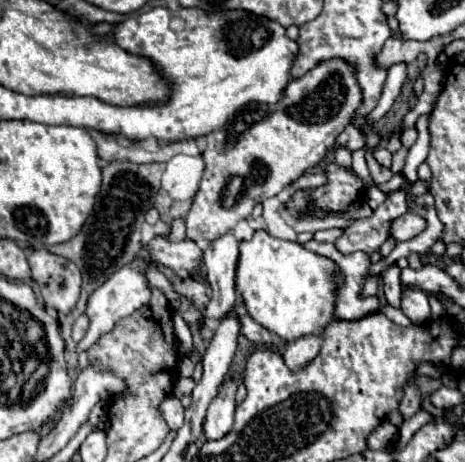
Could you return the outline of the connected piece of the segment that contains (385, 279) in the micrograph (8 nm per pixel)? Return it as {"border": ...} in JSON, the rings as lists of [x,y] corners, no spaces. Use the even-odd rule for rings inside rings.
{"border":[[[394,263],[382,273],[382,285],[386,299],[392,307],[400,307],[400,293],[402,293],[402,283],[400,283],[400,267]]]}

